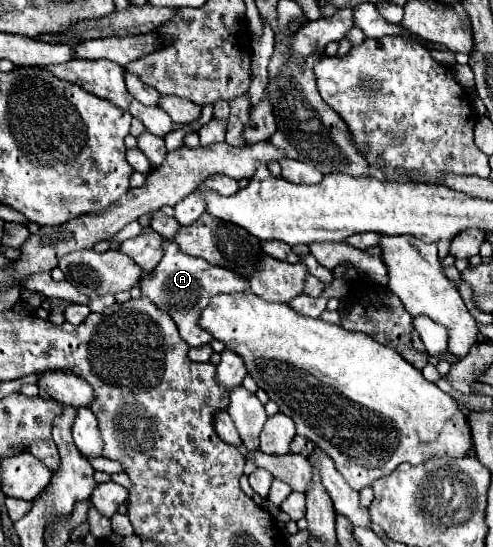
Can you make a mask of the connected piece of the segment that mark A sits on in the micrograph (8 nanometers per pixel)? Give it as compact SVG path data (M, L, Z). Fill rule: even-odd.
M165 239L163 241L163 259L157 265L157 269L153 269L149 275L145 275L139 283L141 287L141 295L147 297L151 303L155 303L161 311L167 311L169 317L175 321L179 335L191 345L191 347L199 347L209 343L213 337L199 327L199 311L195 309L181 309L181 305L207 305L211 301L213 295L219 293L241 293L249 289L247 277L241 277L239 273L225 269L225 267L217 267L207 263L205 259L195 259L187 253L181 253L181 249L177 249L177 245L173 245L173 241Z

